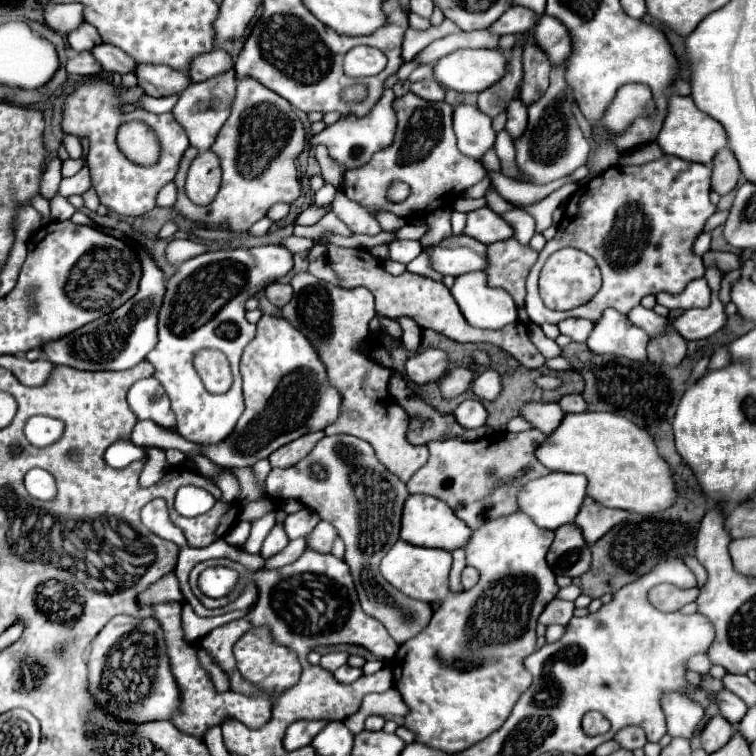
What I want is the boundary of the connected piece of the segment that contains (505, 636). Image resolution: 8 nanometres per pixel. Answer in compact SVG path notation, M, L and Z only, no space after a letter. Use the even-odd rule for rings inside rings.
M516 512L516 514L510 514L510 516L504 516L504 518L498 518L498 520L490 520L486 522L482 528L474 530L470 542L466 544L466 562L468 566L474 566L480 570L480 580L474 588L470 590L464 590L460 594L452 594L450 588L448 588L448 572L450 572L450 566L452 566L452 554L446 552L446 550L438 550L438 548L420 548L420 546L414 546L414 544L408 544L404 540L398 540L392 550L382 558L382 564L380 564L380 572L382 576L400 592L404 592L406 596L414 598L414 600L422 600L422 602L442 602L442 606L438 608L438 612L432 616L430 624L426 626L426 630L422 630L418 636L406 640L404 644L400 644L390 668L392 668L392 674L394 674L394 688L400 692L400 696L404 698L404 704L408 706L408 714L404 716L404 728L408 728L410 732L414 732L418 738L416 742L422 742L430 748L436 748L436 750L444 750L446 754L454 754L454 752L462 752L466 750L468 746L484 740L488 734L492 734L494 730L498 730L498 726L504 724L504 720L508 718L508 714L512 712L516 700L520 698L520 694L530 688L532 684L532 676L530 672L524 668L524 658L532 654L532 650L536 650L536 620L540 616L540 612L544 610L544 606L556 598L558 594L558 584L556 584L556 576L554 572L550 570L550 566L546 564L546 552L550 548L554 540L554 532L552 530L546 530L546 528L540 528L534 524L534 520L522 512Z

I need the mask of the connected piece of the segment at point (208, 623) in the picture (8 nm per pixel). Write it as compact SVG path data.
M184 602L184 632L186 632L186 640L198 644L214 628L218 628L222 624L228 624L228 622L232 622L236 618L242 618L246 612L248 610L244 610L244 612L228 612L228 614L214 616L214 618L202 618L192 610L192 606L188 602Z

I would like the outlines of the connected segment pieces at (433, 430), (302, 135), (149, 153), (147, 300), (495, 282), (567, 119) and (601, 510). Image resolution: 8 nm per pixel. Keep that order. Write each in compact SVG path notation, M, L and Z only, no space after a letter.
M398 372L392 374L388 390L410 416L410 430L408 430L410 444L428 444L432 440L444 440L444 438L478 440L486 434L484 426L476 430L468 430L462 428L452 414L440 414L438 410L434 410L402 380Z
M242 78L236 88L236 98L230 108L230 118L220 128L212 150L222 164L222 186L214 202L208 206L196 206L184 192L184 178L190 162L198 150L192 146L182 156L174 184L178 188L178 200L174 210L184 220L198 226L230 228L234 232L246 232L256 220L264 218L276 202L292 204L300 196L300 182L296 170L296 158L306 146L306 130L294 112L294 106L282 96L274 94L254 78Z
M144 122L122 124L116 134L116 144L130 160L140 166L150 166L160 158L160 142L152 128Z
M141 247L136 248L138 260L142 262L142 278L138 284L138 294L126 302L122 308L74 330L72 334L54 340L44 346L46 358L56 366L72 366L80 370L128 370L142 362L146 354L156 346L156 322L158 310L162 306L164 296L164 274L152 262L150 254Z
M508 238L488 245L487 257L485 272L488 285L504 288L518 306L524 304L526 276L538 258L538 252L534 252L530 246L520 244L516 238Z
M566 60L552 68L550 72L550 86L538 98L538 102L532 102L528 106L528 128L526 132L514 140L516 148L516 166L518 170L530 178L534 184L548 184L556 178L572 174L578 166L582 166L588 160L590 144L586 136L582 134L576 116L572 114L574 92L570 86L566 86Z
M586 498L574 522L582 528L586 542L594 544L598 538L602 538L614 526L618 526L618 522L624 522L628 516L630 514L626 510L606 508L602 504L594 502L592 498Z

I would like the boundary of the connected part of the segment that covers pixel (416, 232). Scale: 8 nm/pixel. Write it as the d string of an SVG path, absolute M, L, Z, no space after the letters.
M404 226L404 230L394 232L396 240L420 240L426 232L426 226Z

